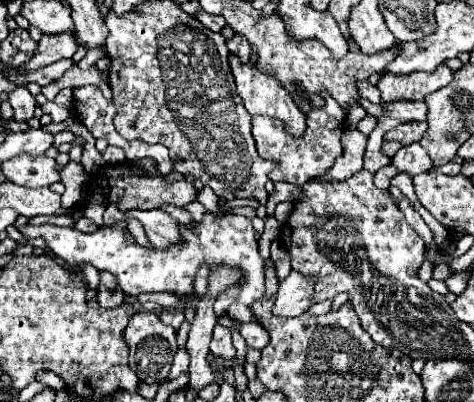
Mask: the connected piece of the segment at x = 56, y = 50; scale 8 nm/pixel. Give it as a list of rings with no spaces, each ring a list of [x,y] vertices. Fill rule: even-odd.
[[[44,34],[38,42],[38,50],[34,52],[32,60],[20,66],[20,70],[36,70],[42,66],[48,66],[52,62],[58,62],[62,58],[72,58],[78,50],[78,42],[74,34]]]

